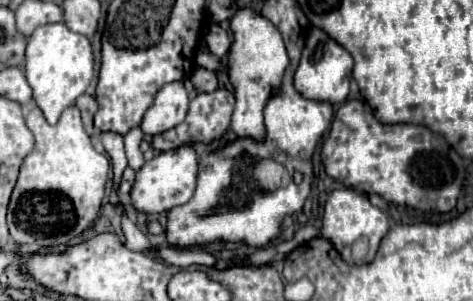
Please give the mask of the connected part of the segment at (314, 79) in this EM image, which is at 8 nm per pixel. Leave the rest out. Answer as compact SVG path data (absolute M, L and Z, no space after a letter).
M312 29L308 35L308 41L304 45L300 65L294 73L294 87L296 91L312 101L328 101L332 105L340 105L346 101L350 93L350 81L352 81L352 67L354 61L350 53L338 45L332 37L328 37L322 29Z

